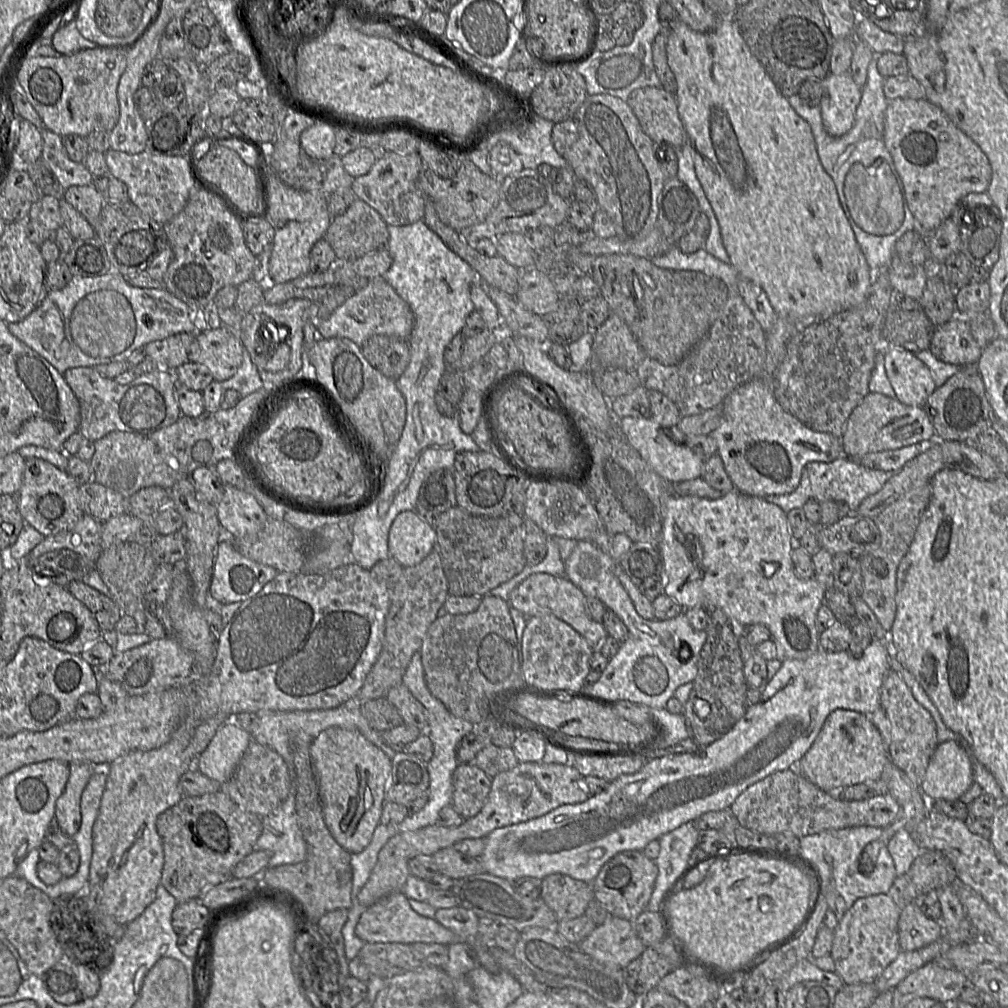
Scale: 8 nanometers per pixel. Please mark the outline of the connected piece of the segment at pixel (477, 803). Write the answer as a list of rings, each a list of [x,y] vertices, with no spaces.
[[[459,763],[452,775],[452,806],[464,819],[483,808],[492,785],[490,778],[474,763]]]

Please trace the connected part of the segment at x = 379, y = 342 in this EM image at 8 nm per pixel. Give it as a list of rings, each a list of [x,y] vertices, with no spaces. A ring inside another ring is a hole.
[[[373,335],[363,342],[361,351],[375,369],[395,381],[410,361],[408,340],[393,335]]]

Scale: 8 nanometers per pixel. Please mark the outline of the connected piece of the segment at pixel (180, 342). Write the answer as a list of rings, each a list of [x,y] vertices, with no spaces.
[[[179,333],[163,340],[153,341],[145,345],[146,356],[153,359],[159,366],[173,371],[188,362],[190,346],[195,334]]]

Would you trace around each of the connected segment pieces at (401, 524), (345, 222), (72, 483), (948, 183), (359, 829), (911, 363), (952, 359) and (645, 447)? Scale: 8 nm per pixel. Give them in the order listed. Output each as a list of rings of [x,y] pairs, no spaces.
[[[415,511],[399,513],[394,519],[389,535],[389,554],[404,568],[422,562],[436,547],[436,531],[422,521]]]
[[[355,197],[344,213],[332,218],[323,238],[330,244],[338,261],[353,261],[368,253],[387,248],[389,232],[379,213]]]
[[[25,458],[22,484],[17,493],[19,510],[25,522],[44,537],[72,530],[84,515],[80,504],[80,485],[68,474],[40,458]]]
[[[925,99],[890,100],[885,112],[884,141],[901,178],[908,207],[916,219],[916,229],[932,233],[950,218],[957,203],[970,193],[983,193],[991,182],[992,168],[985,153],[957,128],[943,110]]]
[[[338,726],[325,729],[313,740],[310,758],[328,830],[348,852],[363,851],[380,823],[391,759],[360,732]]]
[[[884,345],[885,370],[897,399],[922,407],[936,390],[930,369],[913,352]]]
[[[955,316],[936,327],[929,350],[937,359],[962,367],[977,364],[983,348],[974,339],[968,320]]]
[[[626,416],[618,419],[619,427],[630,445],[635,448],[642,459],[663,479],[670,484],[701,478],[705,459],[694,453],[685,444],[685,435],[673,427],[662,427],[650,418]]]

